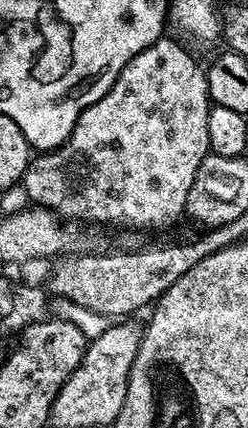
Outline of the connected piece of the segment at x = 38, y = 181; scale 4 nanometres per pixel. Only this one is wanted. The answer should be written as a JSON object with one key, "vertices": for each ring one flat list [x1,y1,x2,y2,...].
{"vertices":[[163,37,157,39,153,45,144,49,136,57,132,57,132,61,128,61,128,65,124,65,124,69,116,77,112,89,108,93,104,93,104,97,100,97,100,101,88,105,88,109,84,109,80,113,72,133,62,145,57,147,55,151,43,151,31,158,26,176,21,182,21,186,26,187,26,195,31,199,29,201,31,204,47,207,55,215,66,221,81,221,86,225,115,223,118,227,162,227,165,223,172,222,178,214,181,216,185,212,188,193,192,189,192,181,196,177,196,169,200,169,204,157,210,154,208,113,212,104,210,102,210,90,206,84,205,70,201,66,198,68,197,61,184,51,181,45,183,46,177,38]]}

